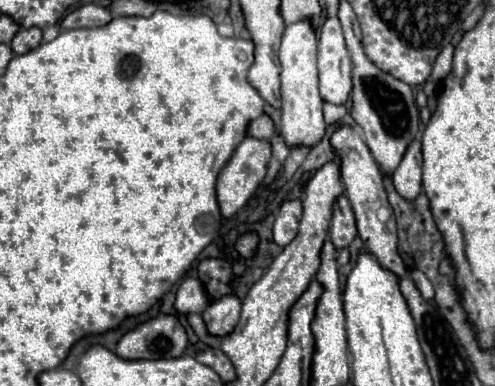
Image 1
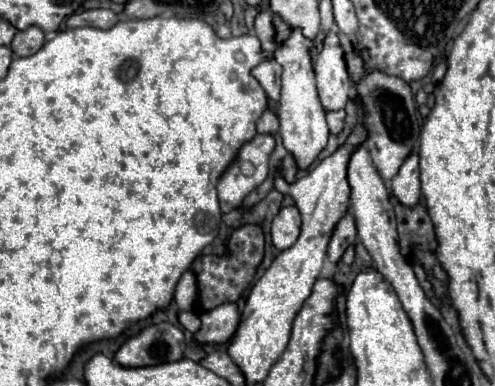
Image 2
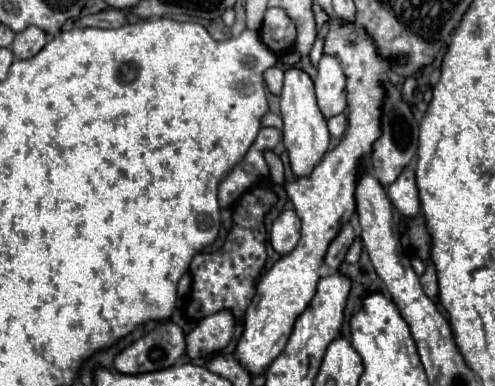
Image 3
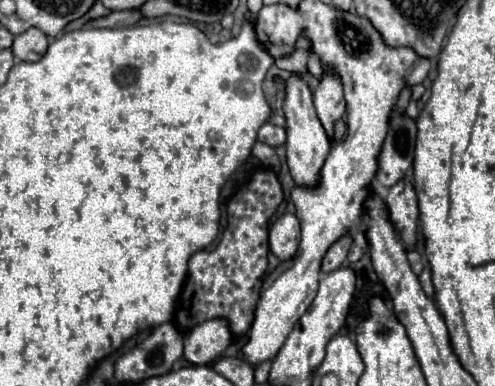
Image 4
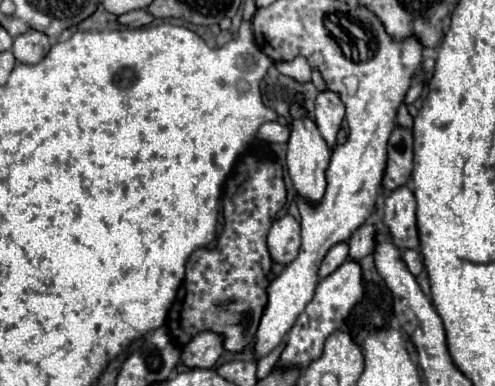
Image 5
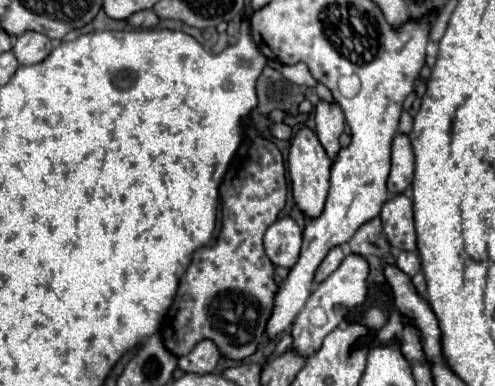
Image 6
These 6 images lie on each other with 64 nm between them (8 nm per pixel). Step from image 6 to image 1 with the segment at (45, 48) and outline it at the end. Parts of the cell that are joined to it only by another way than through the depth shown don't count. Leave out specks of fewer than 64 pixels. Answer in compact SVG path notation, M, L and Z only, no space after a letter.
M20 28L18 34L12 38L12 50L14 54L26 54L34 50L42 40L42 30L40 28Z

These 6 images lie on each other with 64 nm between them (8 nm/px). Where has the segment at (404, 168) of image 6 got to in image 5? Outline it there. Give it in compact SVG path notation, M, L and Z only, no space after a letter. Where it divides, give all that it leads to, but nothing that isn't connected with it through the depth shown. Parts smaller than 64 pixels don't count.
M396 126L388 140L388 158L382 186L392 192L406 184L412 174L412 130Z

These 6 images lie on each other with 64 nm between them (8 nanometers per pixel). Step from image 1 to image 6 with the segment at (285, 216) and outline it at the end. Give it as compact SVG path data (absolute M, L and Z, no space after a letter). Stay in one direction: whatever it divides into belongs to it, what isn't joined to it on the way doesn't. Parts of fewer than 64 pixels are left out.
M280 218L276 220L264 236L264 248L272 264L292 268L294 262L298 260L302 246L302 230L300 226L290 218Z

